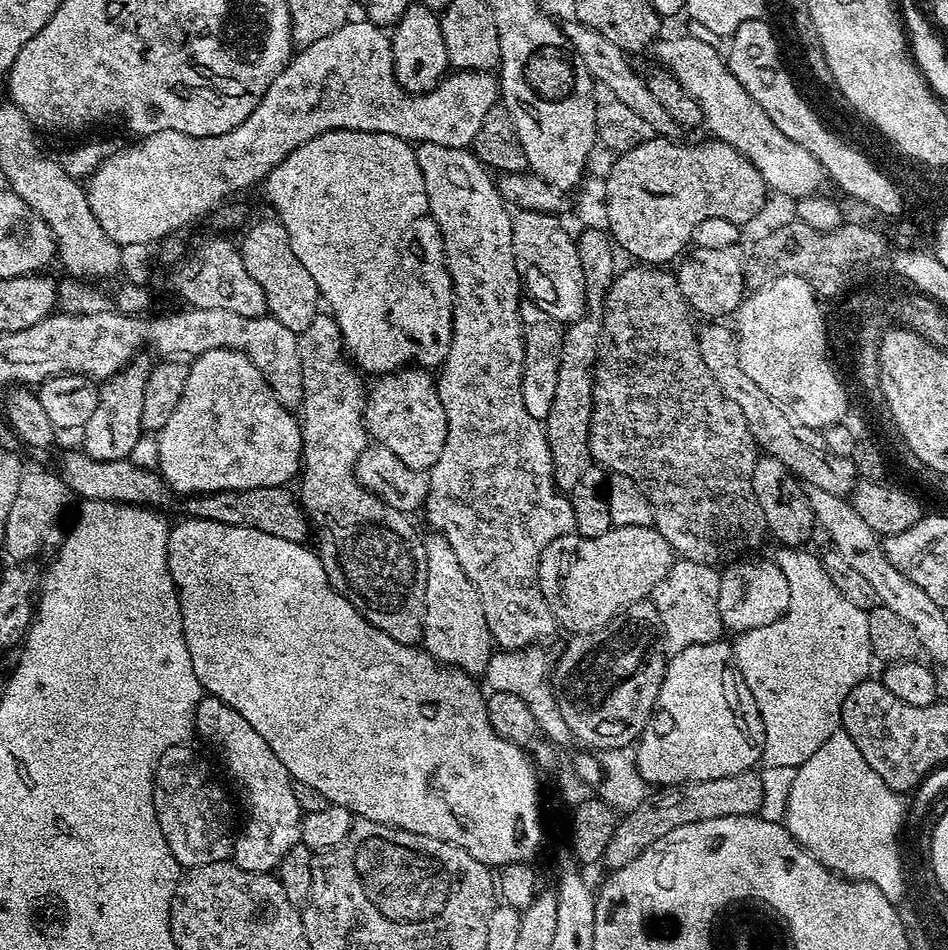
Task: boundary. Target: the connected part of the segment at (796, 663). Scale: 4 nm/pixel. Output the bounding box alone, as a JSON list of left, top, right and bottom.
[734,546,874,770]

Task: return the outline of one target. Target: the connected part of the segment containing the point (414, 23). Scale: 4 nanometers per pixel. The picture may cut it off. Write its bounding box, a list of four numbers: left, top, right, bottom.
[391,3,449,92]

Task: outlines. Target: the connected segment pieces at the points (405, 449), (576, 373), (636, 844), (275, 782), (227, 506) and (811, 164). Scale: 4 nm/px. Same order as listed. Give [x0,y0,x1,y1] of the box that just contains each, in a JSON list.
[[364,366,446,469],[543,314,606,493],[603,770,764,870],[194,694,302,872],[196,487,310,543],[654,36,826,198]]

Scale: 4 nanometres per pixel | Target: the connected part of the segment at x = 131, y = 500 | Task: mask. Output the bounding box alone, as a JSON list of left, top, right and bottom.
[59,450,170,506]

